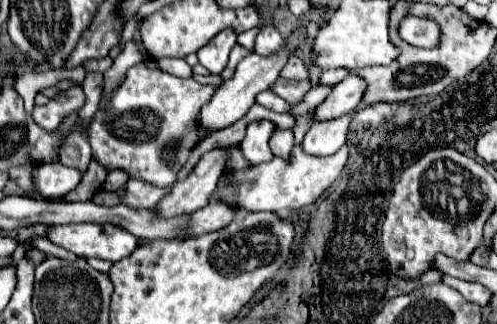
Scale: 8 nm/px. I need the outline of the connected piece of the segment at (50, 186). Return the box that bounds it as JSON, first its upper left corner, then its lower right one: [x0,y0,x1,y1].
[37,163,83,199]

